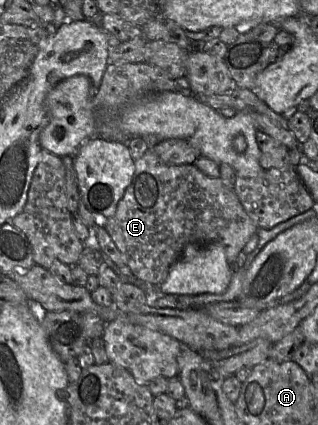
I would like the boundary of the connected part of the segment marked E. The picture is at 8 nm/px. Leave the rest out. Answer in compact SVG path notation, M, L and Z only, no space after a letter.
M152 148L148 149L141 158L135 160L135 172L133 175L133 179L130 185L126 188L123 197L119 201L114 216L107 219L104 228L111 236L117 248L124 255L126 263L131 270L132 276L140 281L152 284L154 286L159 286L165 281L171 267L182 257L185 249L188 247L201 246L210 243L219 243L224 247L227 260L232 265L235 262L239 253L243 250L244 246L247 244L250 238L258 232L259 229L256 223L245 211L234 189L227 187L220 178L211 178L205 175L194 164L166 164L158 158Z

